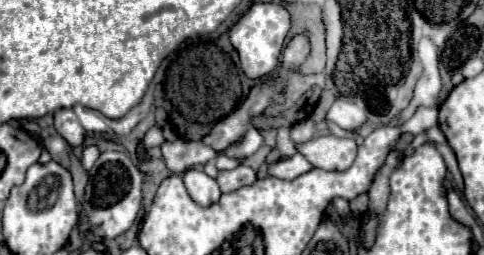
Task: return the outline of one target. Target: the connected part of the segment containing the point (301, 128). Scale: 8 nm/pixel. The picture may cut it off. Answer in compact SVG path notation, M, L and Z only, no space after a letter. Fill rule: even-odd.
M303 119L303 121L299 121L299 123L295 123L291 127L291 139L295 143L305 143L305 141L313 139L313 135L315 135L315 123L313 123L313 119Z

